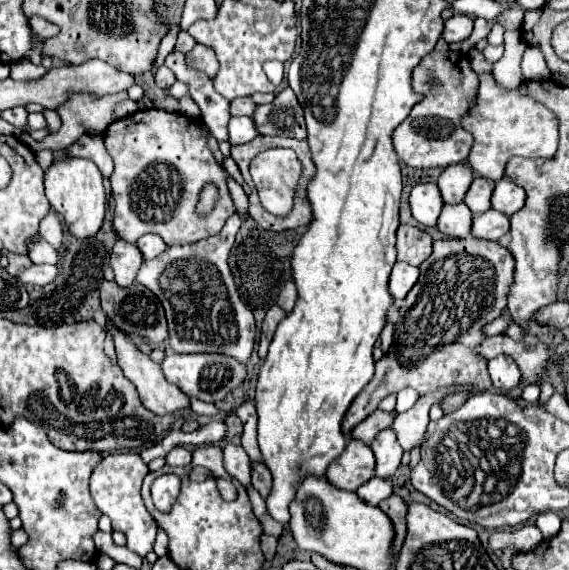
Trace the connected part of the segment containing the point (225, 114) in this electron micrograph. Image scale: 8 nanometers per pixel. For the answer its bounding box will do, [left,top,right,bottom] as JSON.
[164,50,231,142]

